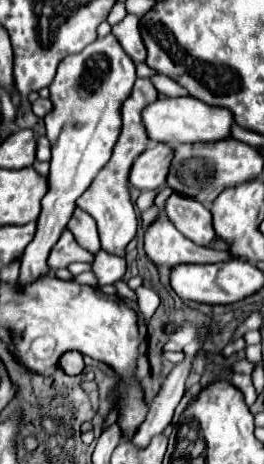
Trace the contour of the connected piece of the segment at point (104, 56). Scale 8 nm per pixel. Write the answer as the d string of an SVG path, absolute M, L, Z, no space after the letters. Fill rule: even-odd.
M112 34L98 38L80 54L66 56L60 62L54 82L50 84L50 102L54 108L44 116L46 136L52 144L52 162L48 174L50 190L42 200L36 236L30 246L26 246L20 262L18 286L22 286L22 290L50 272L46 258L66 228L76 208L76 198L90 186L92 178L112 156L112 148L122 132L120 108L130 96L134 82L134 62L126 56Z

